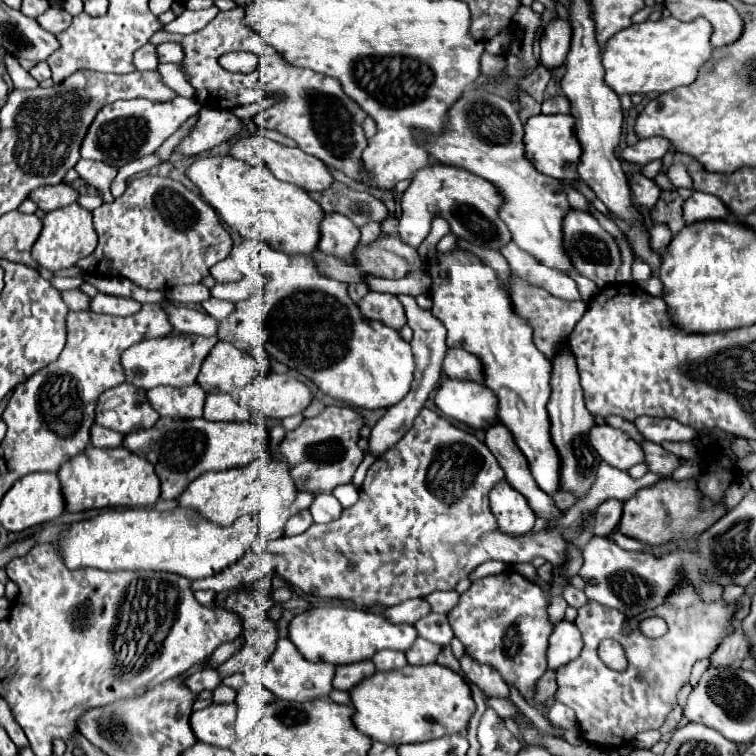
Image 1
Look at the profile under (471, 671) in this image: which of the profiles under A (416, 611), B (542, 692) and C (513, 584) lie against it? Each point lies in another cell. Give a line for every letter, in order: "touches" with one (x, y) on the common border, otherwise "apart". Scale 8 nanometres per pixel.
A: apart
B: apart
C: touches (490, 664)

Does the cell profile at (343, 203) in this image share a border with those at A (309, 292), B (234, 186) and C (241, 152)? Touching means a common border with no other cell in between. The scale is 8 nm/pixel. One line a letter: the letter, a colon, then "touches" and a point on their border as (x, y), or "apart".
A: apart
B: touches (317, 202)
C: touches (324, 189)

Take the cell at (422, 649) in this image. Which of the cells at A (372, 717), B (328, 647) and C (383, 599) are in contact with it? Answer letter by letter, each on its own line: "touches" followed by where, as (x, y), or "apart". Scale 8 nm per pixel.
A: touches (421, 664)
B: touches (411, 644)
C: apart

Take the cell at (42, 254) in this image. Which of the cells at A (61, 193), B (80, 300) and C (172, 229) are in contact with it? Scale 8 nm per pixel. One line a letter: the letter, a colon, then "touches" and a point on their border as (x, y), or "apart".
A: touches (60, 207)
B: apart
C: touches (97, 239)

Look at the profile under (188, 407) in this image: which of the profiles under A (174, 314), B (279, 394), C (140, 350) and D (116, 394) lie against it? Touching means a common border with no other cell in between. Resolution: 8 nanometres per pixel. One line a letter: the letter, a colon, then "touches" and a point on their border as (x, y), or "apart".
A: apart
B: apart
C: touches (171, 386)
D: touches (151, 404)

